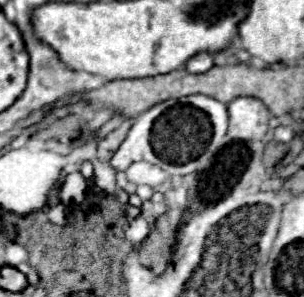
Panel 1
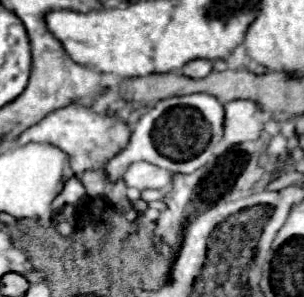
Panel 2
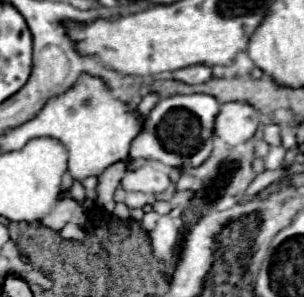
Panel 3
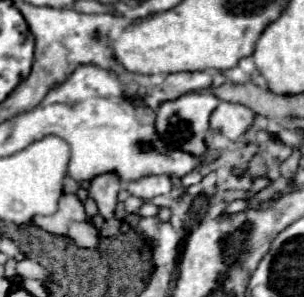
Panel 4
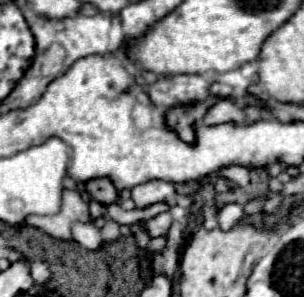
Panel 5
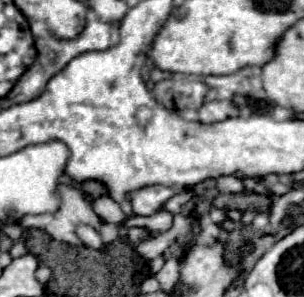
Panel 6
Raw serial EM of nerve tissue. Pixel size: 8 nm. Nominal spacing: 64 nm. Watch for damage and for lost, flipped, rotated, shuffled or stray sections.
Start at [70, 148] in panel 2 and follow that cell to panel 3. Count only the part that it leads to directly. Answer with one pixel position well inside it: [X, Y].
[97, 129]

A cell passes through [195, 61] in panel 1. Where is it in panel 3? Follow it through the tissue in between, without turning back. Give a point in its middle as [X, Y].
[199, 74]

